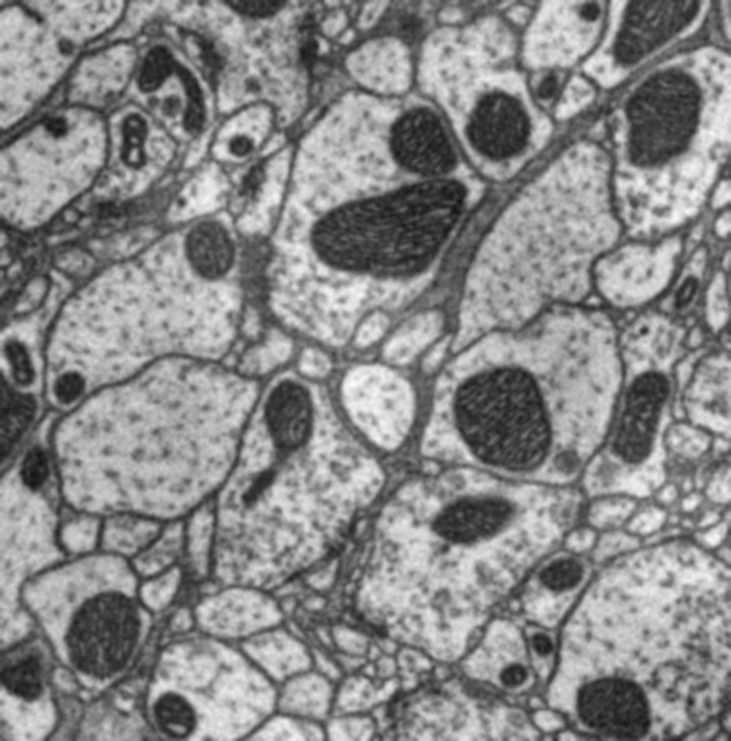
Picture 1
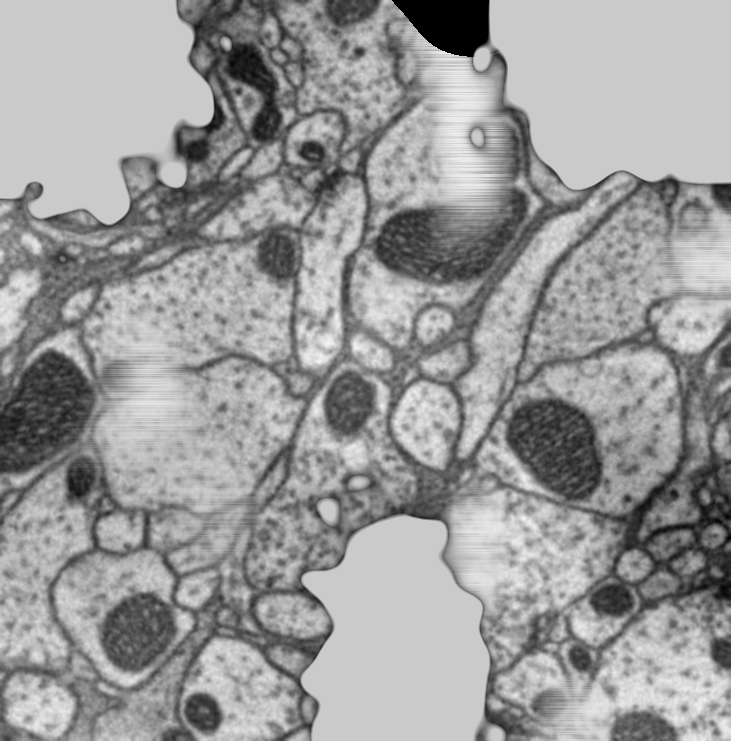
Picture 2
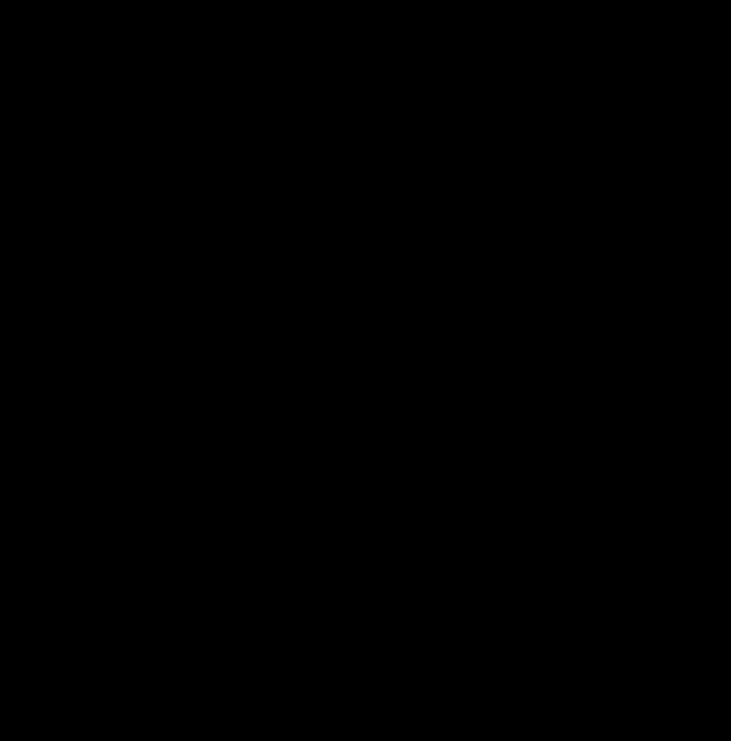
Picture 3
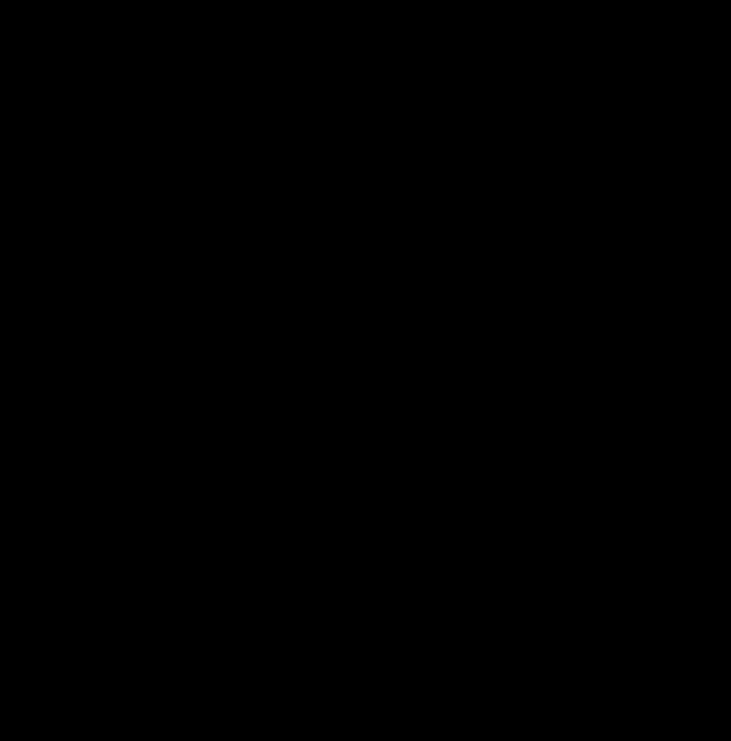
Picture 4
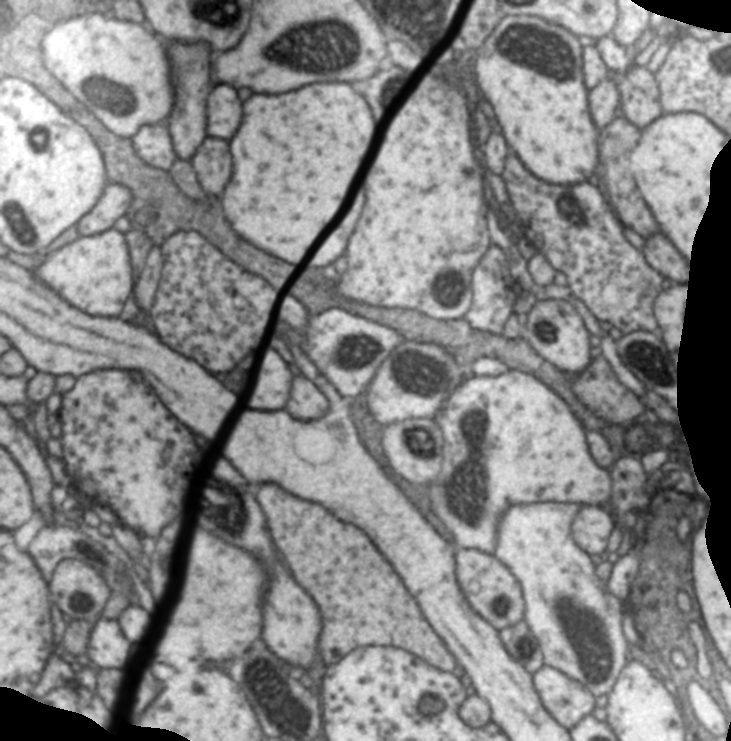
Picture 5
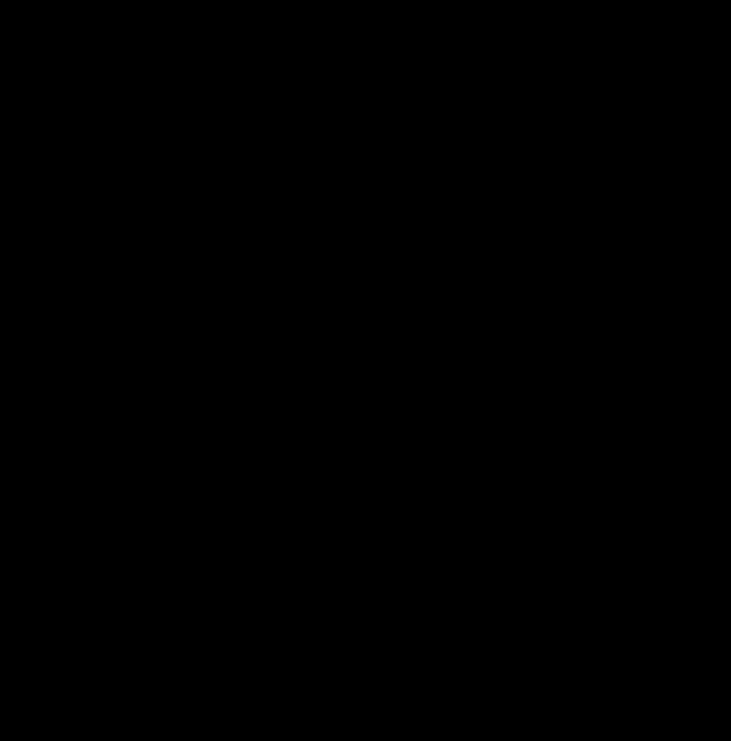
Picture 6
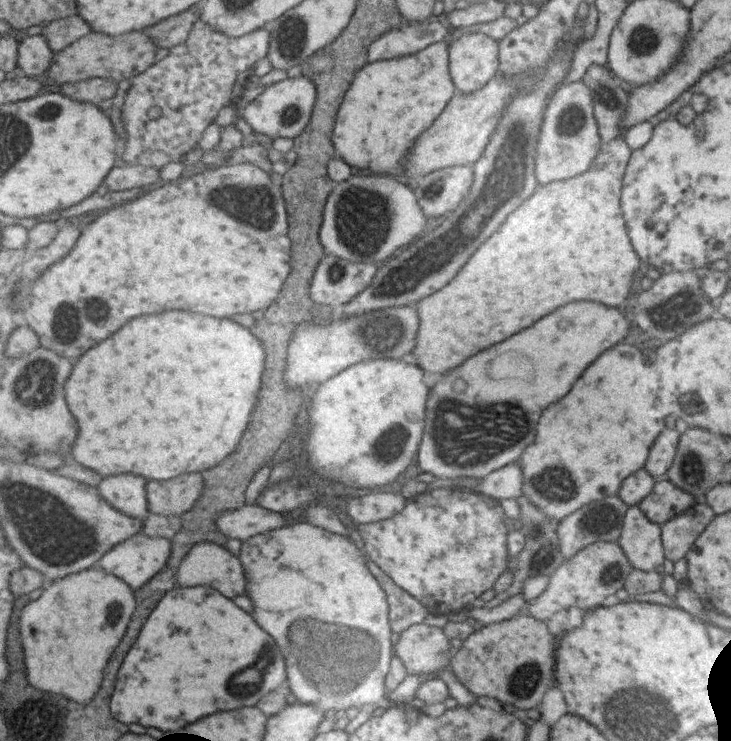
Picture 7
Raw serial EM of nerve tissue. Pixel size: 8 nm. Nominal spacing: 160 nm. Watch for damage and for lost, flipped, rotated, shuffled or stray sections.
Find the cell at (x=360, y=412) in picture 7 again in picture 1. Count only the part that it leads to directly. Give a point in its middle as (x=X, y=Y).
(x=381, y=403)

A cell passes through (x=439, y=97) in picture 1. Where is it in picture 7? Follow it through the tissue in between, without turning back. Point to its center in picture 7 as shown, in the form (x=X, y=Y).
(x=568, y=139)

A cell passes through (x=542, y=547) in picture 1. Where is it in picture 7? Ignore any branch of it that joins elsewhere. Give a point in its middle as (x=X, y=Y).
(x=445, y=548)

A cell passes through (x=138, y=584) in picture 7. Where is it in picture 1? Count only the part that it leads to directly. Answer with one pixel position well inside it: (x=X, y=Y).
(x=159, y=594)

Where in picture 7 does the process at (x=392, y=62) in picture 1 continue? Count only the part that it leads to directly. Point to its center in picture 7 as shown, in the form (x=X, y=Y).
(x=473, y=58)

